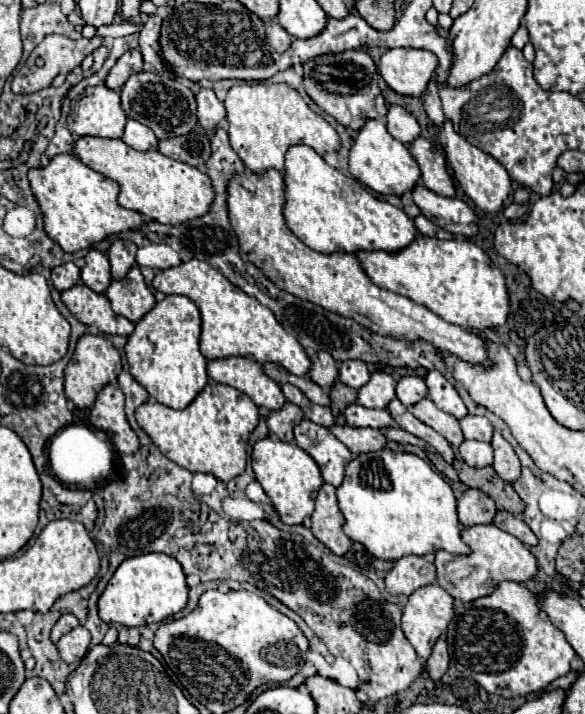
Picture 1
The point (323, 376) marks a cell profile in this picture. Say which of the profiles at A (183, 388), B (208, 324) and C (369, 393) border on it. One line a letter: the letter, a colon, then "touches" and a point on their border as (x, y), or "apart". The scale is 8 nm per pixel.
A: apart
B: touches (311, 364)
C: apart

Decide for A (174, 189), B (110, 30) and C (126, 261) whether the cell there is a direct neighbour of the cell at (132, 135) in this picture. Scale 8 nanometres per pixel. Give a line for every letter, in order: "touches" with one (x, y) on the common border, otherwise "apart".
A: touches (135, 148)
B: apart
C: apart

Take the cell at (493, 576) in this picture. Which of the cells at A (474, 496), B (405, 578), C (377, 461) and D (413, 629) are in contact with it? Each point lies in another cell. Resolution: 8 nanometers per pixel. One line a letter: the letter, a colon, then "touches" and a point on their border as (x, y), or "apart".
A: touches (477, 524)
B: touches (435, 569)
C: touches (452, 552)
D: touches (445, 590)

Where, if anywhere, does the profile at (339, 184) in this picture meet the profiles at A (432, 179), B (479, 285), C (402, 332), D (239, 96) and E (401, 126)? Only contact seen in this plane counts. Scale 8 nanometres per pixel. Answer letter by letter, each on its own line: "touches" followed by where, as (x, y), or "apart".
A: apart
B: touches (389, 251)
C: touches (297, 236)
D: touches (294, 146)
E: apart

